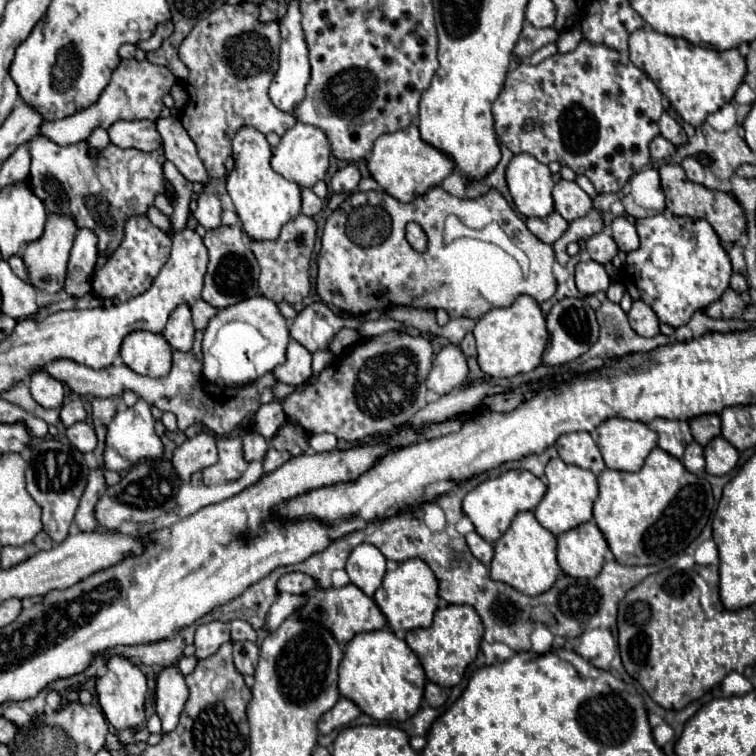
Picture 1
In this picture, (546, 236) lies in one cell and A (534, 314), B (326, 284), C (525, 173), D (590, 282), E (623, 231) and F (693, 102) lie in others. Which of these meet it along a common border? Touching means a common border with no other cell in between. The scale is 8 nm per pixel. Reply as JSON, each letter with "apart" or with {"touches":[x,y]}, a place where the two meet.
{"A":"apart","B":{"touches":[533,234]},"C":{"touches":[539,217]},"D":"apart","E":"apart","F":"apart"}

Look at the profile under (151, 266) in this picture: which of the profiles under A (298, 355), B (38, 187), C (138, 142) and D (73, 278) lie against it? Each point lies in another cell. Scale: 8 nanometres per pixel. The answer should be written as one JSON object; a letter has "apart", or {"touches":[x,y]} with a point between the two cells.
{"A":"apart","B":{"touches":[123,230]},"C":"apart","D":{"touches":[90,280]}}

